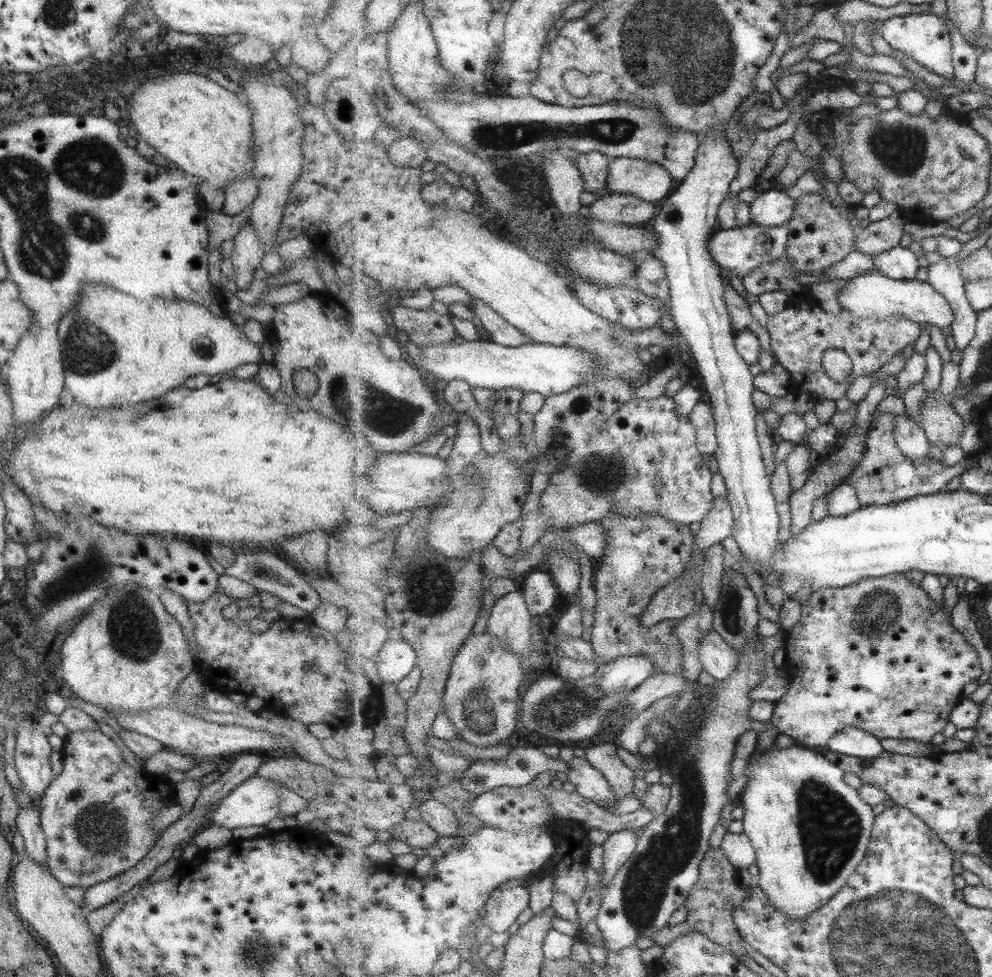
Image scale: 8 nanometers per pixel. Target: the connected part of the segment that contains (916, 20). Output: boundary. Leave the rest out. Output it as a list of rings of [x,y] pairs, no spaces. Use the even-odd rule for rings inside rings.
[[[934,13],[916,14],[896,17],[884,22],[882,35],[892,48],[908,57],[914,58],[932,71],[946,79],[946,82],[957,77],[954,62],[954,42],[951,28],[941,16]]]

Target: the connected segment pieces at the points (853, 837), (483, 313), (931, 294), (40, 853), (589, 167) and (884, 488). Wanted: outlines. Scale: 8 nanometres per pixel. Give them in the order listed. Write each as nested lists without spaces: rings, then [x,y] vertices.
[[[775,743],[771,749],[766,749],[760,754],[755,754],[749,761],[747,768],[747,776],[749,782],[743,792],[742,802],[745,808],[744,832],[750,836],[753,845],[758,853],[757,866],[760,868],[760,877],[757,882],[762,885],[762,888],[770,895],[774,906],[788,913],[793,919],[803,919],[809,914],[815,913],[821,909],[827,902],[830,902],[842,889],[845,888],[848,881],[857,872],[858,866],[865,860],[869,852],[869,846],[873,842],[873,832],[877,826],[877,815],[874,808],[862,798],[859,789],[852,788],[846,782],[846,771],[838,766],[829,755],[818,754],[814,748],[805,747],[802,744],[793,744],[789,747],[780,748]]]
[[[473,298],[472,310],[483,323],[483,327],[492,334],[492,340],[504,346],[520,346],[530,342],[530,338],[508,322],[496,309],[493,309],[486,301]]]
[[[874,268],[869,273],[848,279],[838,296],[842,308],[862,319],[877,317],[888,320],[891,316],[905,316],[922,326],[934,325],[940,329],[953,328],[956,313],[953,306],[932,283],[923,280],[896,280]]]
[[[28,801],[20,807],[13,820],[17,831],[23,836],[28,857],[47,867],[47,836],[41,827],[40,814],[40,808]]]
[[[600,151],[586,153],[577,159],[586,180],[586,192],[592,192],[600,199],[616,194],[608,187],[612,160]]]
[[[888,412],[873,421],[869,432],[865,459],[856,467],[853,475],[847,480],[857,491],[862,507],[872,505],[891,505],[911,498],[938,494],[946,490],[946,486],[956,478],[963,475],[975,464],[976,454],[967,455],[954,466],[948,466],[944,461],[934,457],[913,459],[907,457],[894,437],[895,413]]]

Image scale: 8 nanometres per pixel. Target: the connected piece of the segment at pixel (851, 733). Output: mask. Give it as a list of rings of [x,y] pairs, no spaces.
[[[854,725],[842,727],[830,740],[829,748],[835,753],[876,760],[886,751],[881,738]]]

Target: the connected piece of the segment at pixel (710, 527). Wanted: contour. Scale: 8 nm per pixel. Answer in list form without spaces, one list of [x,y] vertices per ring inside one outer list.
[[[716,497],[714,508],[701,523],[696,546],[705,552],[712,546],[722,544],[726,538],[733,537],[736,522],[733,502],[729,497]]]

